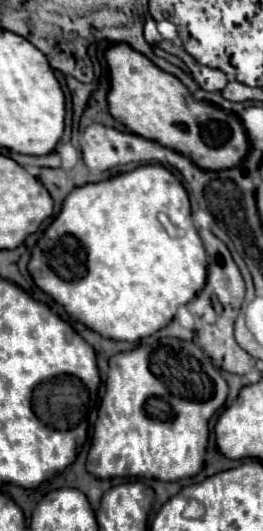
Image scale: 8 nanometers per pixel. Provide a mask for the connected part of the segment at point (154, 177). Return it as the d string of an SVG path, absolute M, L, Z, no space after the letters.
M146 164L146 166L138 166L132 172L96 182L96 184L86 184L80 188L74 188L64 204L62 204L62 212L54 218L54 222L46 228L46 236L40 238L40 242L36 244L36 248L32 250L32 258L28 264L28 272L32 276L32 280L36 282L38 288L42 288L52 300L56 300L58 304L64 306L64 310L68 312L70 318L78 320L80 324L84 324L86 328L102 334L104 338L112 338L112 340L124 340L124 342L136 342L140 338L152 336L154 332L158 332L160 328L164 328L176 314L178 306L188 304L196 292L202 290L204 282L206 282L206 250L204 244L192 224L192 214L190 214L190 200L188 194L184 190L184 186L176 180L176 176L172 172L168 172L164 166L160 164Z

